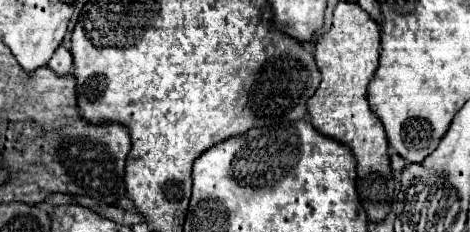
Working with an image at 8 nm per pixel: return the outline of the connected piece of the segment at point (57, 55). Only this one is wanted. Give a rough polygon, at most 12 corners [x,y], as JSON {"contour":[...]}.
{"contour":[[64,46],[54,52],[50,66],[56,74],[72,70],[72,54]]}

